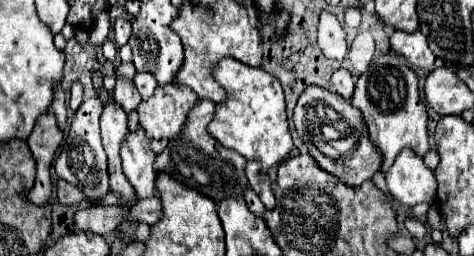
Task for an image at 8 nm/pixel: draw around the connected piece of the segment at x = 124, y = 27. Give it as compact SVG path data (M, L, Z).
M117 17L115 25L113 25L113 31L115 31L115 39L113 39L115 47L125 45L129 41L129 37L131 37L131 23L129 23L129 19Z

